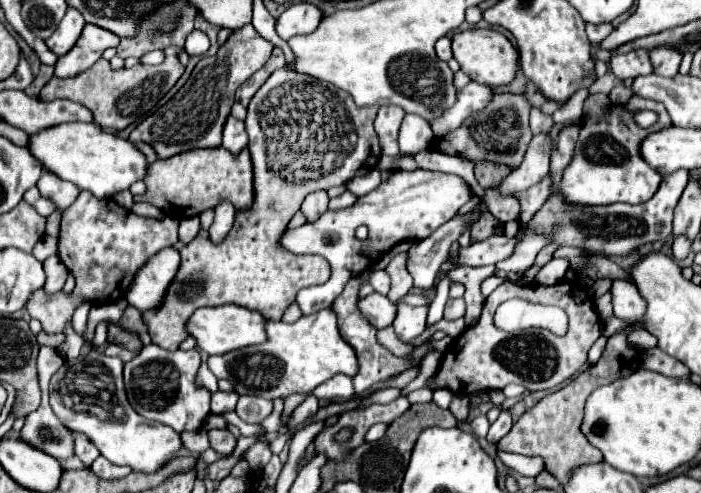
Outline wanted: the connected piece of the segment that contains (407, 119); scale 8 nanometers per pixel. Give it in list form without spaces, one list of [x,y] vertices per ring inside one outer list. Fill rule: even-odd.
[[[406,114],[398,132],[398,146],[400,152],[420,152],[430,148],[434,140],[434,132],[430,124],[416,114]]]

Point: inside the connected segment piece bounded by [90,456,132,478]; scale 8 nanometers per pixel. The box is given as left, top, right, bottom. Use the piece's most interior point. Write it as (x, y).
(103, 468)

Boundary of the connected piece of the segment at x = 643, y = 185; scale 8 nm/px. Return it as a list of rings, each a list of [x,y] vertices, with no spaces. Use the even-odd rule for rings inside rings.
[[[632,96],[624,108],[612,108],[602,122],[582,122],[580,140],[576,144],[576,154],[572,164],[564,170],[564,178],[560,184],[560,192],[568,202],[574,204],[590,204],[590,206],[604,206],[614,202],[628,202],[628,204],[640,204],[644,200],[650,200],[654,192],[658,190],[662,176],[650,168],[644,158],[640,156],[640,140],[644,136],[670,128],[672,120],[668,116],[668,110],[664,104],[656,104],[656,100],[646,100],[640,96]],[[636,108],[648,108],[658,112],[660,120],[650,128],[640,128],[632,122],[630,110]]]

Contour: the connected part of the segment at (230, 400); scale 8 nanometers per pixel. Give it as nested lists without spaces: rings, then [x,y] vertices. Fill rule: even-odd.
[[[214,392],[212,394],[212,404],[210,404],[210,412],[212,414],[226,414],[232,412],[234,406],[238,402],[238,394],[236,392]]]

